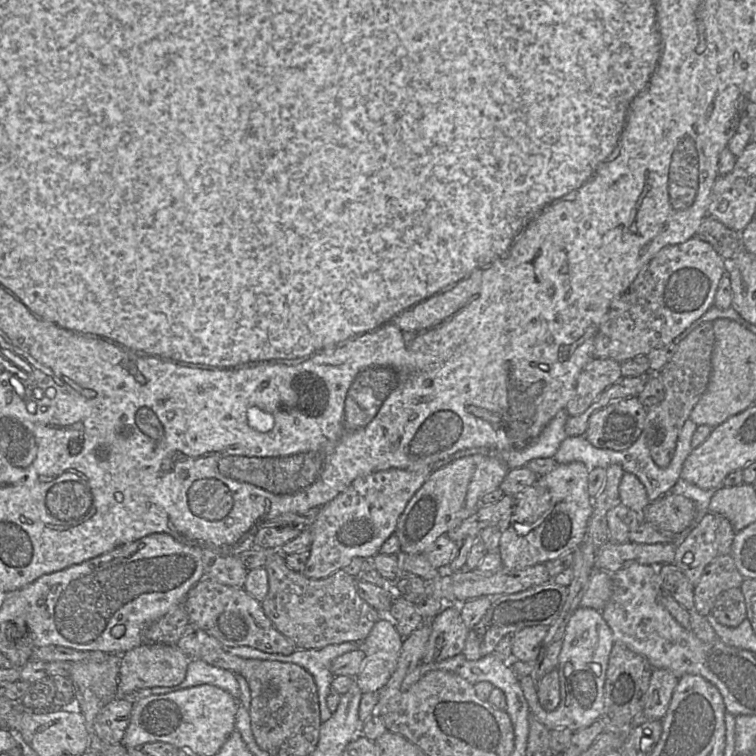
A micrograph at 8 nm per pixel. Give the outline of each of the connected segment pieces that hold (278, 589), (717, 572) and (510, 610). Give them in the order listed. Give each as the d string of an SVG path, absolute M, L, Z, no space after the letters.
M265 549L265 568L268 573L269 590L261 602L266 616L277 630L289 638L296 649L316 649L343 642L362 642L373 625L381 618L381 613L364 601L356 591L355 578L340 569L326 578L312 579L290 569L285 562L285 555L280 550Z
M730 554L718 556L704 568L693 588L694 609L707 617L718 595L725 590L741 587L743 580Z
M550 580L518 593L493 596L485 615L469 629L461 653L468 660L478 660L491 654L500 640L507 635L513 635L526 627L550 627L559 617L567 595L568 587L557 585Z

